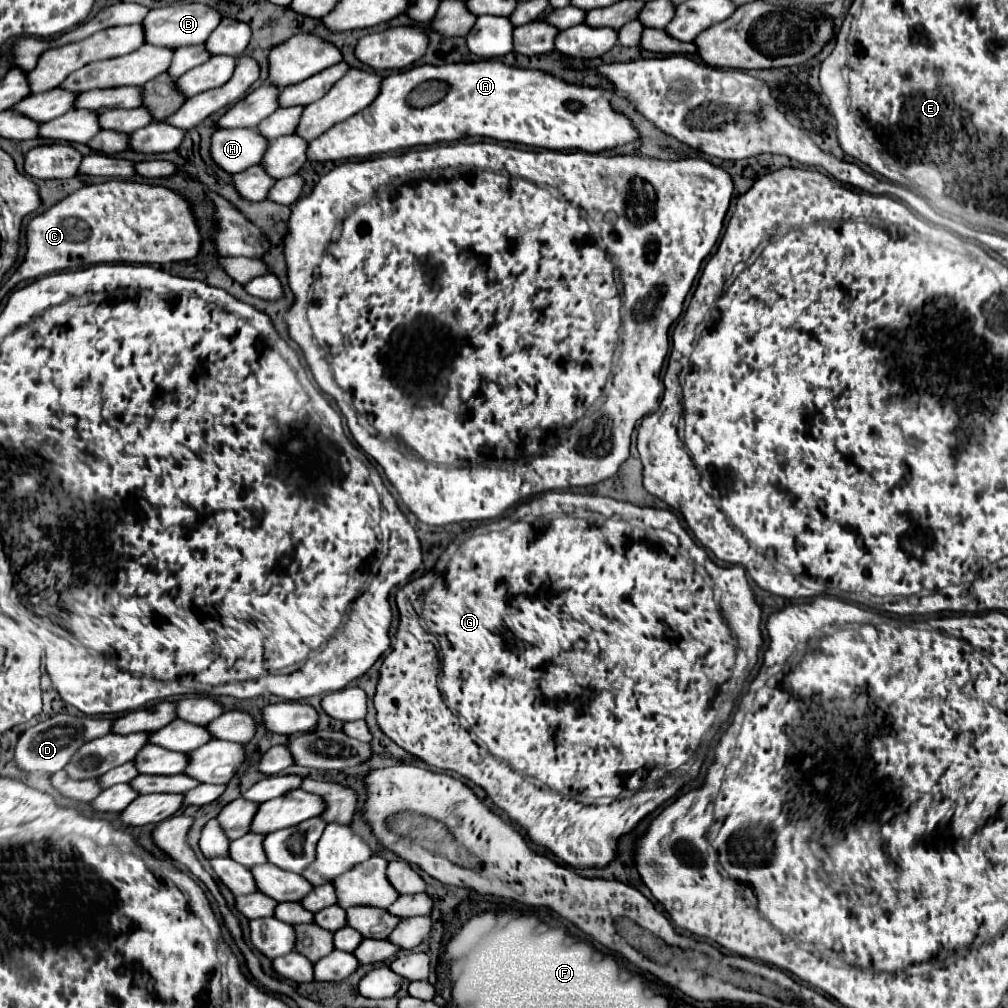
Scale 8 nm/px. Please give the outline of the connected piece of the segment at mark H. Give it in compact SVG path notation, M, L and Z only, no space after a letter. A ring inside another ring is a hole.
M219 129L211 135L209 155L221 171L241 173L261 161L267 145L255 129Z

